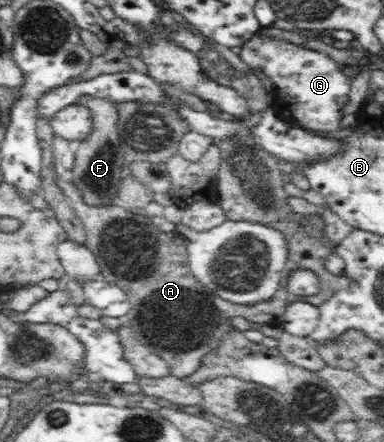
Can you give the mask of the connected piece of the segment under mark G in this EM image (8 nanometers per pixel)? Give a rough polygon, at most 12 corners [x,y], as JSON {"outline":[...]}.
{"outline":[[252,34],[239,58],[283,122],[342,130],[352,82],[321,51]]}

